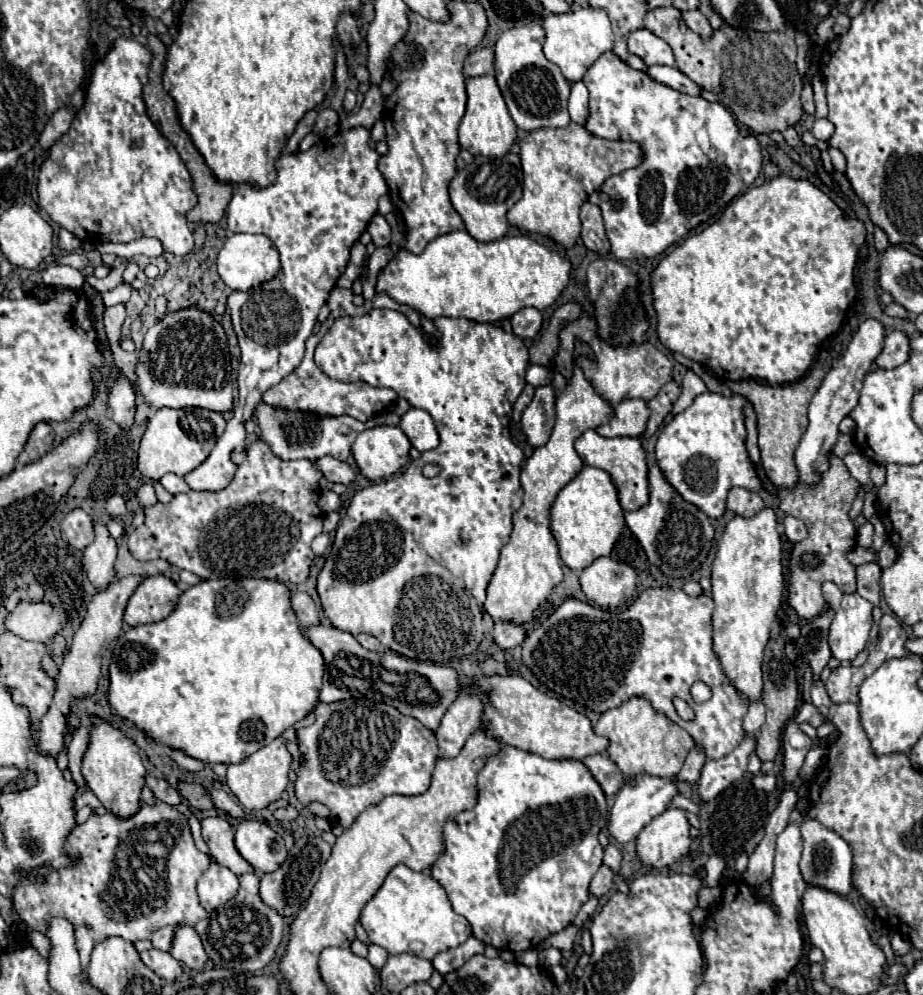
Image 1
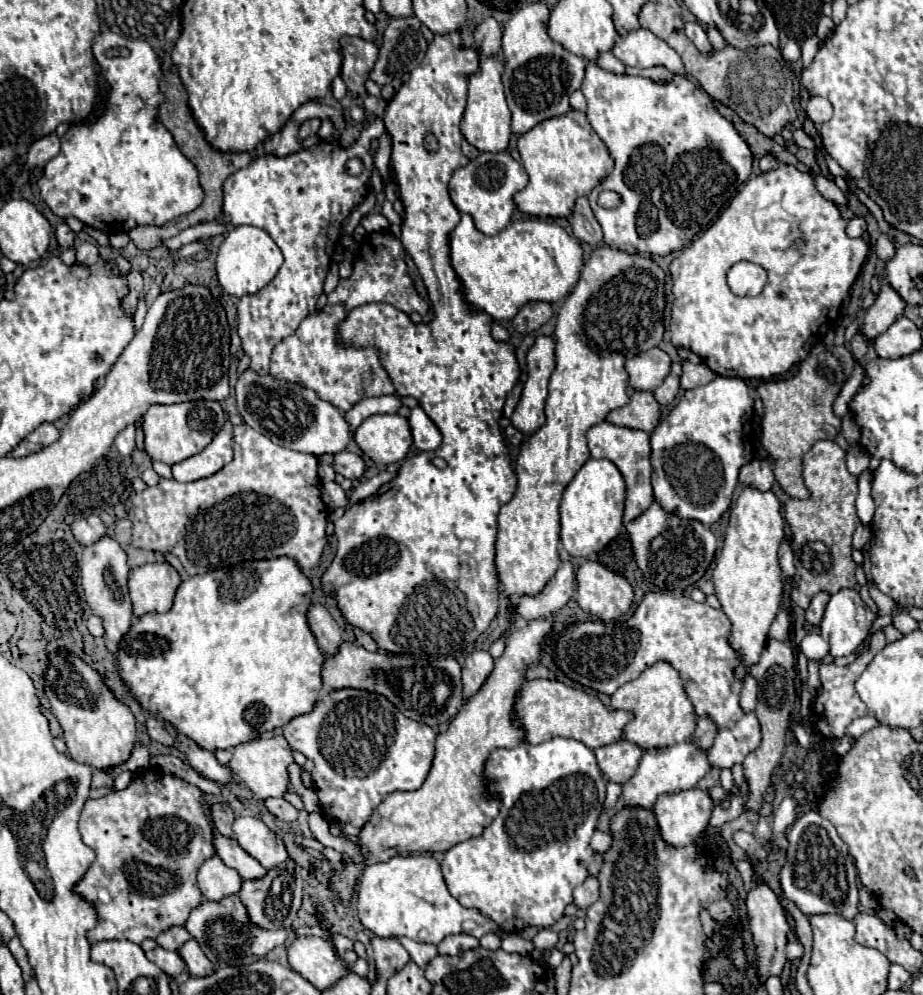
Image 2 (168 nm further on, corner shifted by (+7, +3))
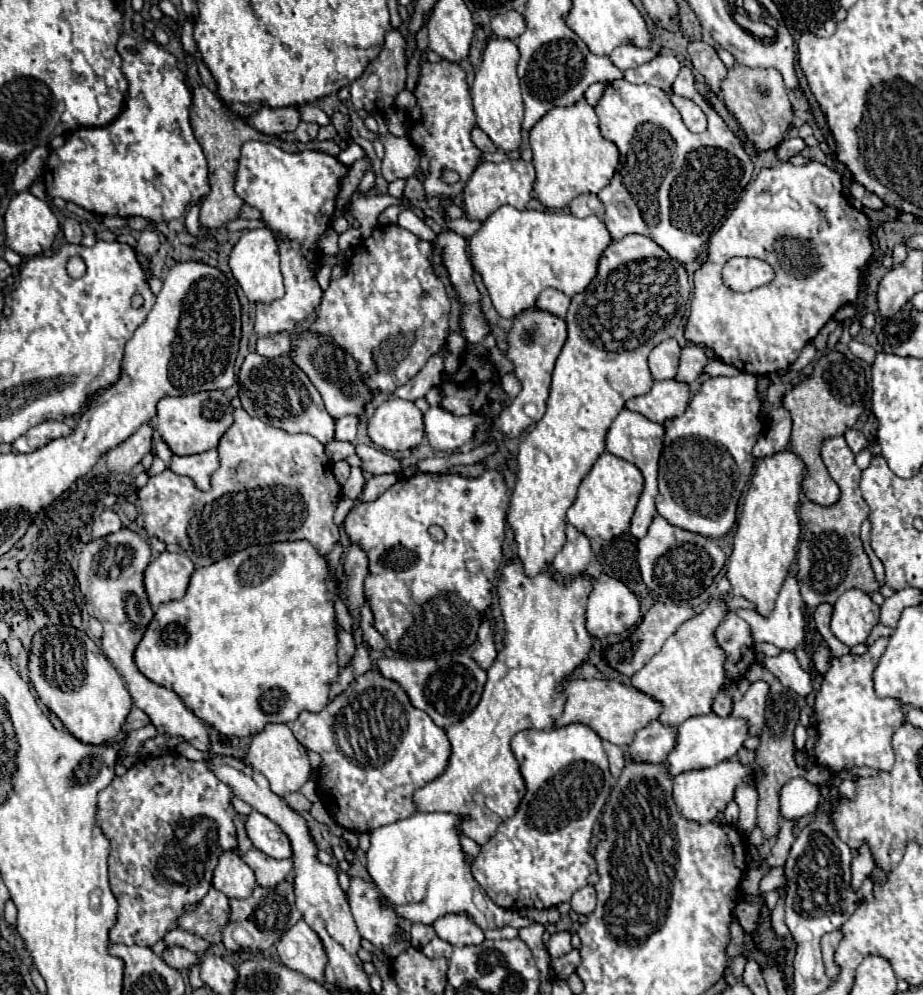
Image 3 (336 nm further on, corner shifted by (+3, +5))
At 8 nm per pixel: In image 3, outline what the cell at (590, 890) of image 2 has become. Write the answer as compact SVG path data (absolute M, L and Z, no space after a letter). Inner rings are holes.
M586 885L586 887L582 887L580 891L576 891L576 893L572 895L570 905L572 905L572 909L574 909L576 913L582 913L582 915L592 913L594 907L596 907L596 891L594 891L594 887Z

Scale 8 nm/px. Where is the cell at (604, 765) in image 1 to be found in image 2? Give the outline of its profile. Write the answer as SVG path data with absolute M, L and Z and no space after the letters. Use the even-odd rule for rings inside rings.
M628 741L610 743L610 745L598 747L594 751L604 781L620 783L620 785L626 783L628 777L632 777L642 753L644 753L642 749L636 749L636 745L632 745Z

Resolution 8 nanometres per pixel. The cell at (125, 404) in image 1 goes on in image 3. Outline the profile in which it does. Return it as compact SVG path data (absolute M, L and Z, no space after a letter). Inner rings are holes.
M146 423L132 437L128 437L124 443L116 445L114 449L110 449L106 453L106 467L108 467L108 471L112 471L112 473L126 473L136 463L140 463L140 459L146 453L150 453L152 435L154 435L154 427L150 423Z

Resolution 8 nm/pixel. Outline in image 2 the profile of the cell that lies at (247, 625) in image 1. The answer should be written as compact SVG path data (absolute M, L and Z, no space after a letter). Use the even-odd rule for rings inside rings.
M278 557L276 561L244 561L236 569L230 569L230 571L218 569L218 571L212 571L206 575L194 575L180 583L174 605L168 613L162 613L162 615L148 613L148 615L136 619L136 623L130 627L130 631L120 641L120 647L116 653L116 665L114 665L116 673L118 673L120 681L124 683L124 687L128 689L130 697L136 699L142 709L150 711L156 719L170 723L178 735L192 739L198 747L202 747L206 751L218 751L218 749L230 749L230 747L250 743L256 737L260 737L262 733L274 731L274 729L286 725L292 717L310 713L318 699L318 693L322 689L320 671L322 671L324 655L320 653L316 639L312 637L308 623L306 623L306 609L310 605L310 597L312 597L310 579L288 557Z

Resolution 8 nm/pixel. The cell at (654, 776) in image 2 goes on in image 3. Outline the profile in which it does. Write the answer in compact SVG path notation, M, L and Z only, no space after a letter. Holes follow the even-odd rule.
M716 713L700 715L700 717L690 717L678 727L678 745L676 749L668 755L666 763L670 763L670 775L676 777L684 771L692 771L696 767L714 767L716 763L724 759L732 759L738 749L744 745L748 737L748 721L728 715L720 717Z

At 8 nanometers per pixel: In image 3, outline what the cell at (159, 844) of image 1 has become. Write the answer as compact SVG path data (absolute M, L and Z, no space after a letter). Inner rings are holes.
M178 753L144 757L136 765L132 765L126 775L114 777L112 783L100 791L96 821L104 835L108 835L112 845L108 863L110 885L120 905L118 921L110 931L112 943L152 947L176 927L176 917L196 907L204 899L212 885L212 871L218 863L220 853L236 849L238 845L236 829L232 823L236 815L232 807L232 797L232 789L210 771L208 761L190 761Z

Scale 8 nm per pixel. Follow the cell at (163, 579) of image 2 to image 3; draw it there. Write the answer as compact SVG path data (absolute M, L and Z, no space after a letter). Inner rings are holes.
M164 551L156 555L144 573L144 585L152 607L156 609L166 601L182 599L194 569L196 567L186 553Z

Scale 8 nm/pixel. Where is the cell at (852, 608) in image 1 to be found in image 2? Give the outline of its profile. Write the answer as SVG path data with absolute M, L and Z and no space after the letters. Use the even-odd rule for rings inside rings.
M840 589L834 593L824 615L820 635L828 641L832 657L852 655L874 623L874 613L854 589Z

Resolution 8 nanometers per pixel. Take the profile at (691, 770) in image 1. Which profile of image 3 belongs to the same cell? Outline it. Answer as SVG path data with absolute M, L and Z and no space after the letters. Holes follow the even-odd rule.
M722 691L712 703L712 711L716 711L716 715L728 715L732 711L732 697Z

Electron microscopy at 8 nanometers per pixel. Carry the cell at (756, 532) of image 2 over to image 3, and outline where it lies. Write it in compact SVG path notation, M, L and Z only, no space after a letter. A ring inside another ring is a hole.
M786 447L784 451L778 451L770 457L764 457L758 463L756 473L750 481L742 519L738 521L736 535L734 535L734 549L732 549L732 555L728 561L728 581L732 583L732 593L752 601L760 615L768 615L772 611L774 601L780 593L780 587L796 561L796 547L798 547L798 539L800 539L798 503L800 503L800 489L802 489L804 477L806 477L804 461L790 447Z

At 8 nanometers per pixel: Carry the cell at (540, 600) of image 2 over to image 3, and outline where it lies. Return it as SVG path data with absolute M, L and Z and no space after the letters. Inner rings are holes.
M566 525L566 543L554 557L554 573L556 577L566 583L568 579L586 573L586 567L590 563L592 549L590 549L590 539L578 531L574 525Z

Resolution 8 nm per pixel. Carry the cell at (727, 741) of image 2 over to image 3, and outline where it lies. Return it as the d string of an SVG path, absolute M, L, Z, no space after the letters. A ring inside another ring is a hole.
M754 681L750 683L744 697L734 705L732 715L740 715L742 719L748 719L750 723L750 735L758 735L764 727L764 709L766 709L766 697L770 693L770 685L766 681Z

